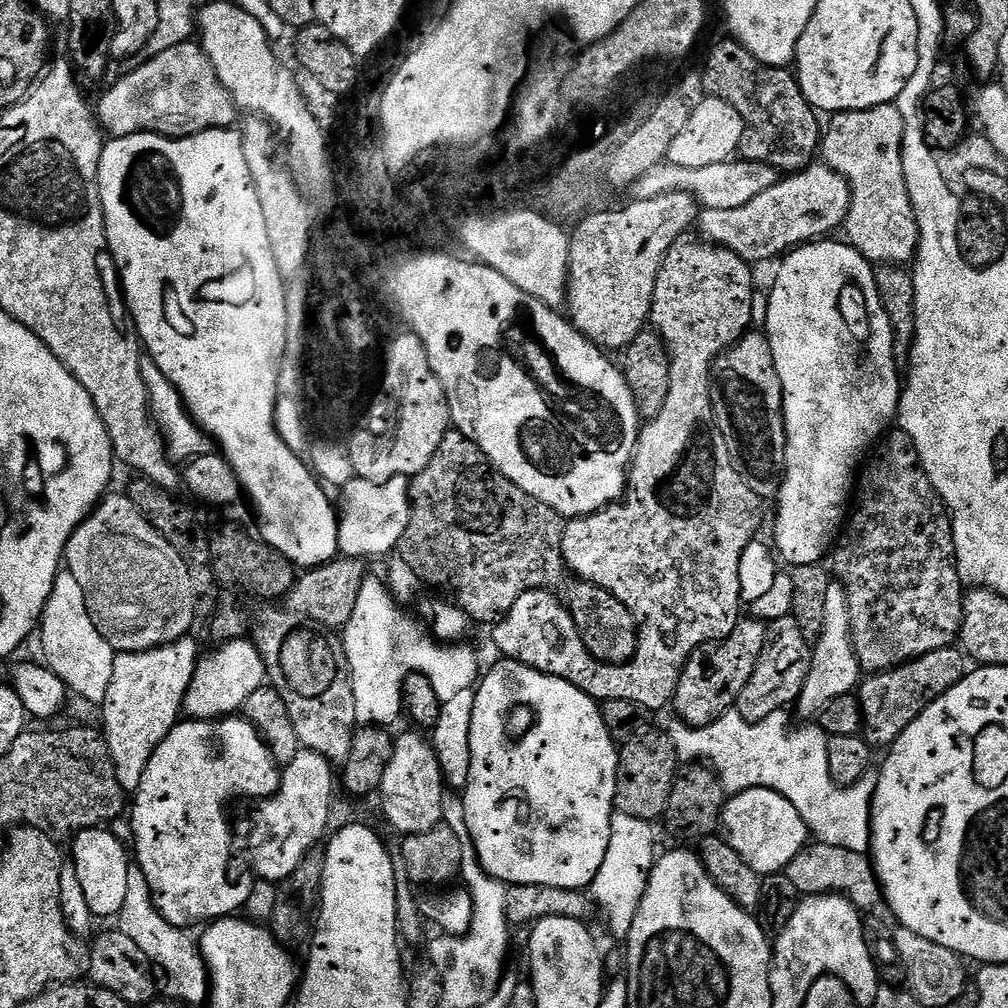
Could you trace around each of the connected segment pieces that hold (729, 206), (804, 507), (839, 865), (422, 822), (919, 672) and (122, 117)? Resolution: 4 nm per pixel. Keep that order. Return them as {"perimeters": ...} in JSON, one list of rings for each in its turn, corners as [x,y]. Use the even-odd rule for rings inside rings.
{"perimeters":[[[[733,158],[715,164],[714,166],[674,166],[667,162],[654,166],[642,174],[632,185],[630,192],[635,199],[645,200],[662,194],[685,192],[693,196],[701,209],[713,208],[714,210],[738,210],[738,206],[746,206],[746,202],[758,198],[758,194],[765,193],[774,186],[778,179],[776,169],[768,164],[754,164],[743,158]]],[[[824,238],[819,242],[793,248],[779,261],[779,264],[781,263],[780,269],[776,272],[776,281],[772,284],[772,292],[767,293],[768,323],[766,325],[766,335],[770,342],[770,350],[774,354],[774,366],[778,370],[778,378],[782,382],[782,390],[784,391],[784,429],[786,430],[784,481],[780,487],[778,503],[775,505],[775,507],[777,506],[776,548],[780,551],[781,558],[788,563],[788,566],[818,564],[829,555],[830,549],[837,543],[838,537],[841,535],[842,525],[845,523],[846,513],[849,511],[850,501],[854,496],[854,481],[857,479],[858,469],[865,457],[869,455],[873,445],[889,431],[890,425],[888,423],[891,420],[893,423],[897,419],[900,410],[902,376],[901,373],[900,376],[896,373],[898,365],[894,354],[892,327],[890,326],[890,318],[882,306],[882,298],[878,294],[873,265],[851,244],[847,242],[835,244],[834,241],[835,239],[832,238]]],[[[819,842],[809,843],[789,862],[786,874],[799,890],[801,897],[842,894],[856,908],[876,910],[882,904],[880,880],[872,861],[863,852],[842,850],[842,846],[830,846]]],[[[419,731],[404,732],[394,740],[394,754],[386,766],[378,799],[384,807],[384,816],[405,837],[428,832],[444,819],[442,802],[446,795],[444,775],[431,743]],[[420,735],[420,736],[419,736]]],[[[949,646],[942,650],[934,650],[930,654],[922,654],[917,660],[907,664],[899,664],[889,672],[877,672],[869,675],[859,685],[858,699],[864,715],[862,735],[873,746],[890,746],[926,709],[946,690],[950,690],[966,674],[964,668],[966,656],[959,647]]],[[[199,43],[170,46],[170,50],[162,50],[162,54],[149,56],[143,62],[101,98],[98,123],[105,133],[118,137],[157,132],[179,138],[235,125],[232,123],[238,117],[236,104]]]]}

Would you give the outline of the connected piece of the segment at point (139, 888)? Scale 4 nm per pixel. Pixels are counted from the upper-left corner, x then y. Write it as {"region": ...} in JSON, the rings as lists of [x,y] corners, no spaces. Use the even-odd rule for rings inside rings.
{"region":[[[129,863],[127,868],[126,897],[122,904],[122,910],[116,917],[117,929],[133,938],[138,948],[146,954],[153,965],[164,970],[167,984],[167,997],[177,1003],[202,1005],[207,1001],[210,993],[209,973],[206,963],[197,946],[185,929],[174,927],[166,922],[160,912],[153,906],[153,898],[150,894],[149,883],[139,864]]]}

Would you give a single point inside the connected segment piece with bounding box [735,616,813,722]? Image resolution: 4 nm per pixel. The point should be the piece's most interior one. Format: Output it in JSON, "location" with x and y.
{"location":[777,681]}

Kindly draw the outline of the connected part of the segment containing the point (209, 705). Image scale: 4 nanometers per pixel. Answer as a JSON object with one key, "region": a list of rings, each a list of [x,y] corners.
{"region":[[[251,639],[229,640],[216,646],[213,652],[199,657],[194,670],[194,678],[188,687],[182,709],[185,717],[194,720],[219,720],[239,713],[246,698],[254,690],[265,687],[268,671],[262,662],[262,654]]]}

